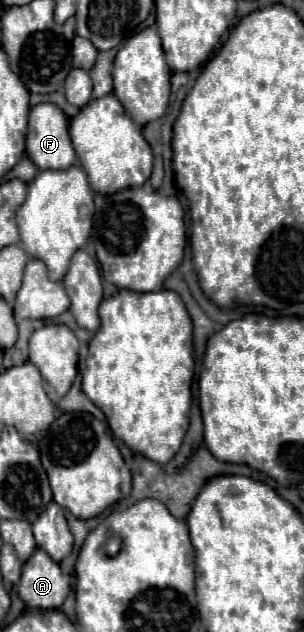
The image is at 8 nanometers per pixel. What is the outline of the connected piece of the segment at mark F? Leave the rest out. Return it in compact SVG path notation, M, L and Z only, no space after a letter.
M54 103L32 107L26 153L38 169L68 169L76 163L74 147L70 145L68 117Z

